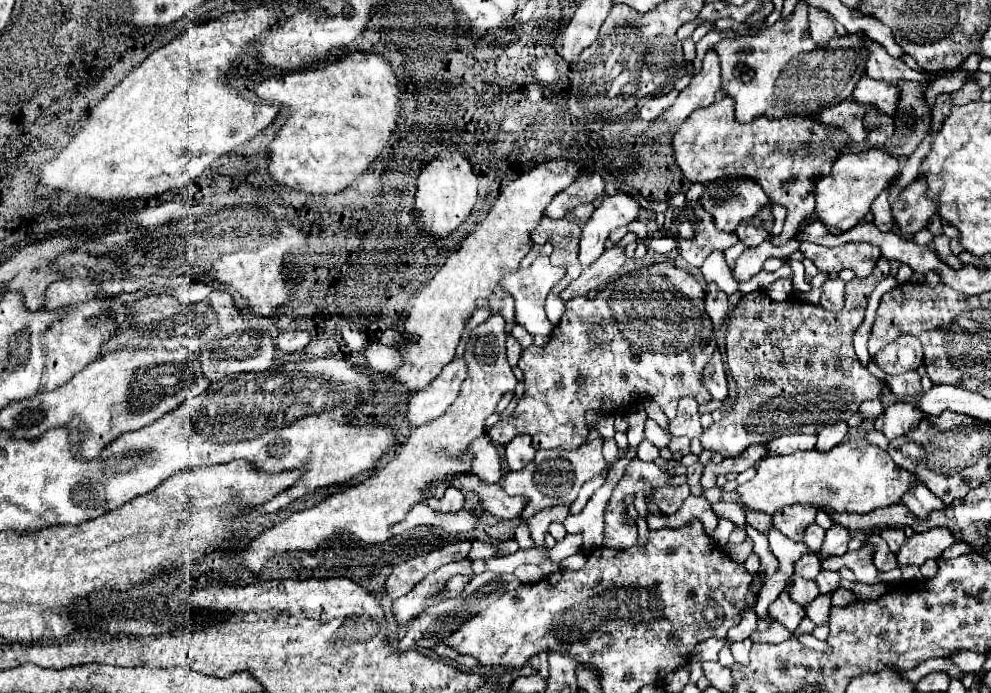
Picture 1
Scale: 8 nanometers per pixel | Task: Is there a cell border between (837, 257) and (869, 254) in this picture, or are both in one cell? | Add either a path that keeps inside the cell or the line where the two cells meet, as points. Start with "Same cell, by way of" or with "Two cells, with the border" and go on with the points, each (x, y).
Same cell, by way of (853, 258)

